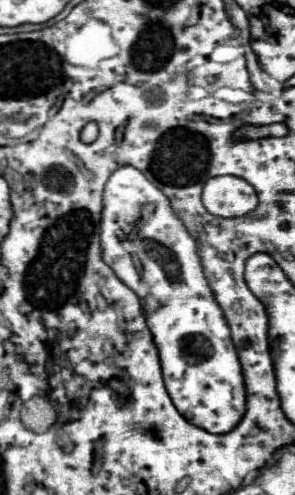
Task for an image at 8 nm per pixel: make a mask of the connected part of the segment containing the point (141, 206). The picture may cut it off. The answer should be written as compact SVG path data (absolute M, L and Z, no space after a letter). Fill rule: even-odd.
M131 165L117 167L105 183L101 247L105 263L127 287L139 295L141 301L145 301L143 307L155 345L159 349L165 387L177 411L209 433L231 431L245 413L245 383L241 375L241 363L227 329L227 321L207 285L193 237L187 233L181 219L171 209L169 199L139 169ZM131 231L135 231L135 239L127 237Z

